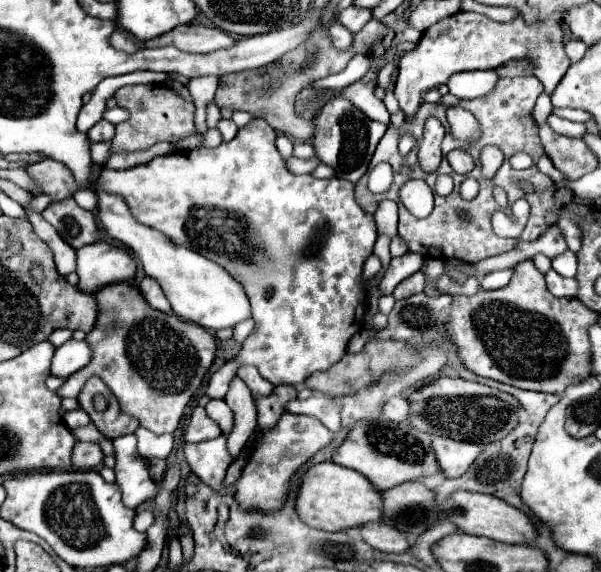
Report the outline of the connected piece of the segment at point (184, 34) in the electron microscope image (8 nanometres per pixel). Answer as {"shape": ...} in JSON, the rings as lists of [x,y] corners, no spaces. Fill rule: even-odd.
{"shape":[[[188,23],[182,27],[176,27],[156,39],[150,39],[144,43],[146,47],[166,47],[172,45],[180,51],[186,49],[224,49],[224,47],[232,47],[234,39],[224,33],[222,29],[216,27],[206,27],[206,25],[198,25],[198,23]],[[186,47],[186,49],[184,49]]]}

